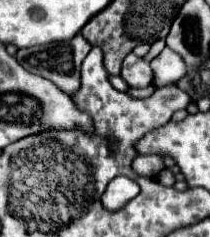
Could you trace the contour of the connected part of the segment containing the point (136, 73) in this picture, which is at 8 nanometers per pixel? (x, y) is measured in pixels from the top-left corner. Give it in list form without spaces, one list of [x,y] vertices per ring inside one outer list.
[[[129,54],[121,66],[121,78],[129,84],[129,88],[145,88],[151,84],[151,66],[137,54]]]

